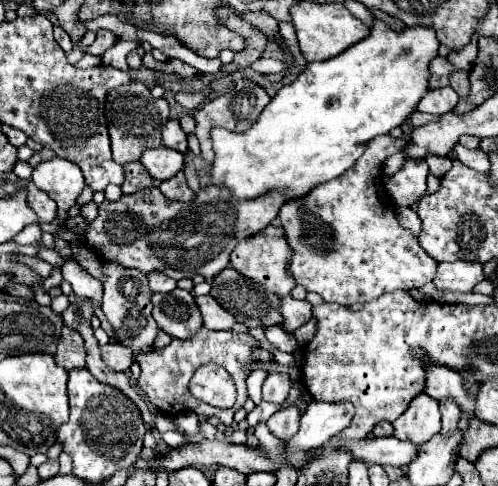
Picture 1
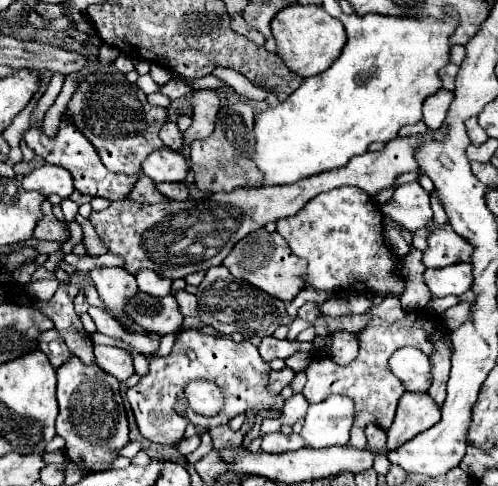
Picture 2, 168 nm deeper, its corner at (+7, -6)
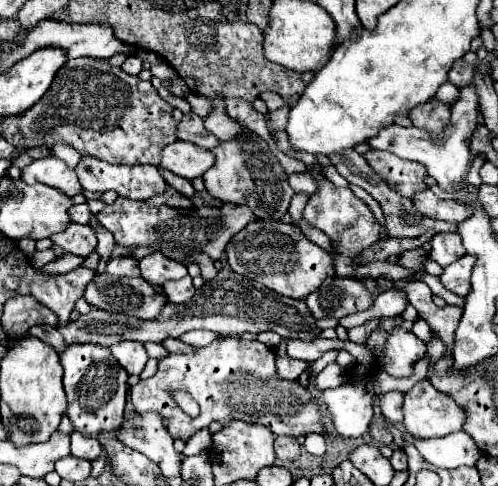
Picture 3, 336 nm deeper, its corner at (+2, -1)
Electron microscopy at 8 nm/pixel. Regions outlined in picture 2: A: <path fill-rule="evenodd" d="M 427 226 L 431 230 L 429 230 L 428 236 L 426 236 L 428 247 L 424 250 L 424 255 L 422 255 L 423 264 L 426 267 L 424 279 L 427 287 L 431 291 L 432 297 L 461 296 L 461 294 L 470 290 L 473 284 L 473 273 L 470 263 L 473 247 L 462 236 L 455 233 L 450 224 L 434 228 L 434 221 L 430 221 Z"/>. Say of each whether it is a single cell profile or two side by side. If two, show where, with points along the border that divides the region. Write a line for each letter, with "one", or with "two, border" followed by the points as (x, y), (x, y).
A: two, border (469, 263), (460, 261), (444, 267), (426, 269)

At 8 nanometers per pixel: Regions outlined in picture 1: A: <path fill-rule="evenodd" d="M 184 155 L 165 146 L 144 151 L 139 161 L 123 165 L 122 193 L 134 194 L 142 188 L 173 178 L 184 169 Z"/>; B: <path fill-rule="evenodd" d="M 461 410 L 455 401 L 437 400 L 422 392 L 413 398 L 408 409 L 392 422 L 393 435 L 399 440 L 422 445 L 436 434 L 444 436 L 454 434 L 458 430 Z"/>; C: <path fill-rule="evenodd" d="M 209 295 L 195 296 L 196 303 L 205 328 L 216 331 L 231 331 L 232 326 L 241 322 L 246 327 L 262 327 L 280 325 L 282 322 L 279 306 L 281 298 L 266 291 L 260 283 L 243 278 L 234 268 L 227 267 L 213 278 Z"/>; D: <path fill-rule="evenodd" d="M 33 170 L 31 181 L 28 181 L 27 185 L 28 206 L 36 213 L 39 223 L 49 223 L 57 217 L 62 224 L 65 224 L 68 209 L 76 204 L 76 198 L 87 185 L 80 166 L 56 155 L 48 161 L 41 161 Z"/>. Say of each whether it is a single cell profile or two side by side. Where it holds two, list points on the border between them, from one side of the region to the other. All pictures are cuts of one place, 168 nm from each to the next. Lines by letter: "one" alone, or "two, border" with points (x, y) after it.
A: two, border (139, 160), (147, 172), (156, 183)
B: two, border (439, 403), (440, 418), (441, 432)
C: two, border (209, 295), (224, 308), (239, 321)
D: two, border (31, 181), (53, 199), (57, 208), (57, 216)

